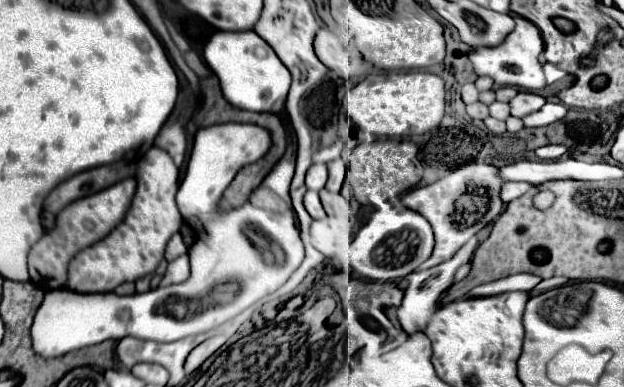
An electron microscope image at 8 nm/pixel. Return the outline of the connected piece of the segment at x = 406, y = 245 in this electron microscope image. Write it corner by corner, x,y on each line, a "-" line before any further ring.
392,207
386,211
376,211
370,221
358,231
350,245
350,265
364,279
374,281
394,281
416,271
434,249
434,235
430,223
416,211
408,207

